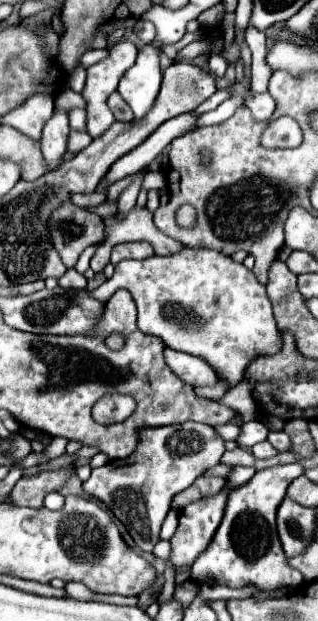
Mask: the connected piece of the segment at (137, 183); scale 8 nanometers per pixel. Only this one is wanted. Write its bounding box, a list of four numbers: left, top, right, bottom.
[118,166,148,216]

